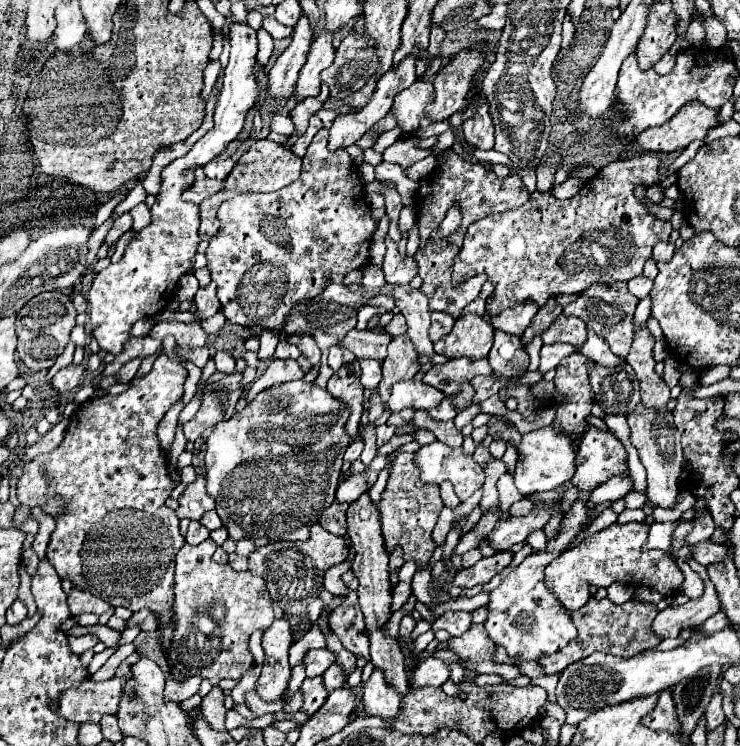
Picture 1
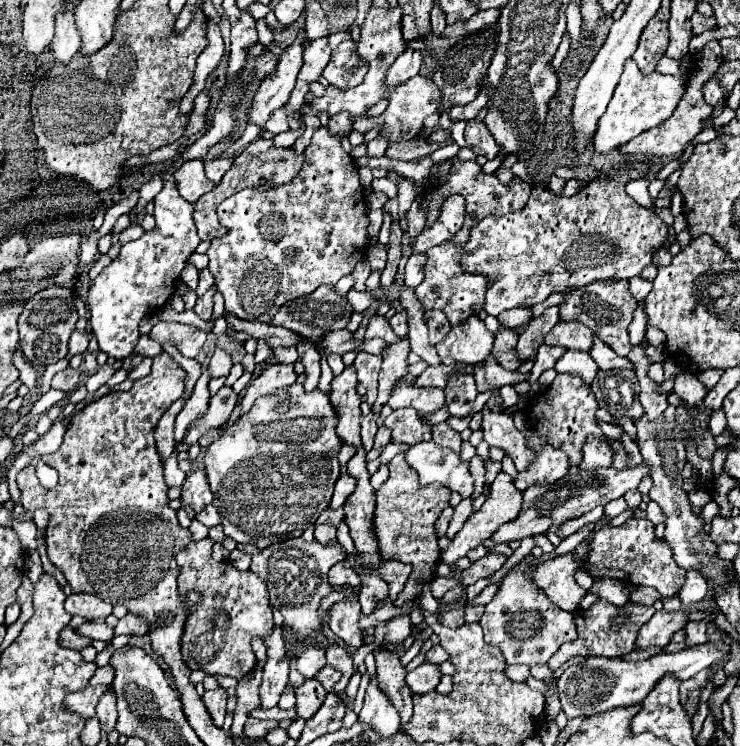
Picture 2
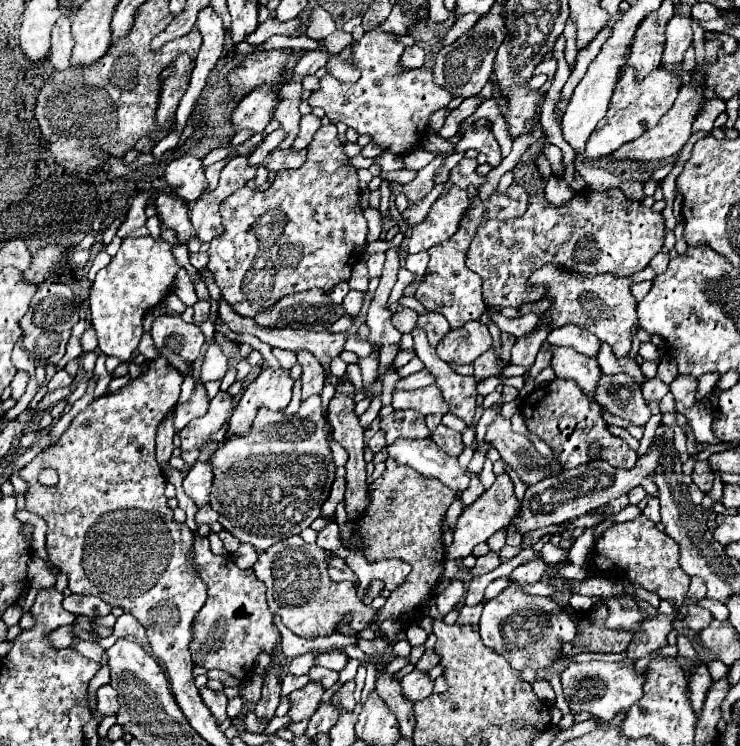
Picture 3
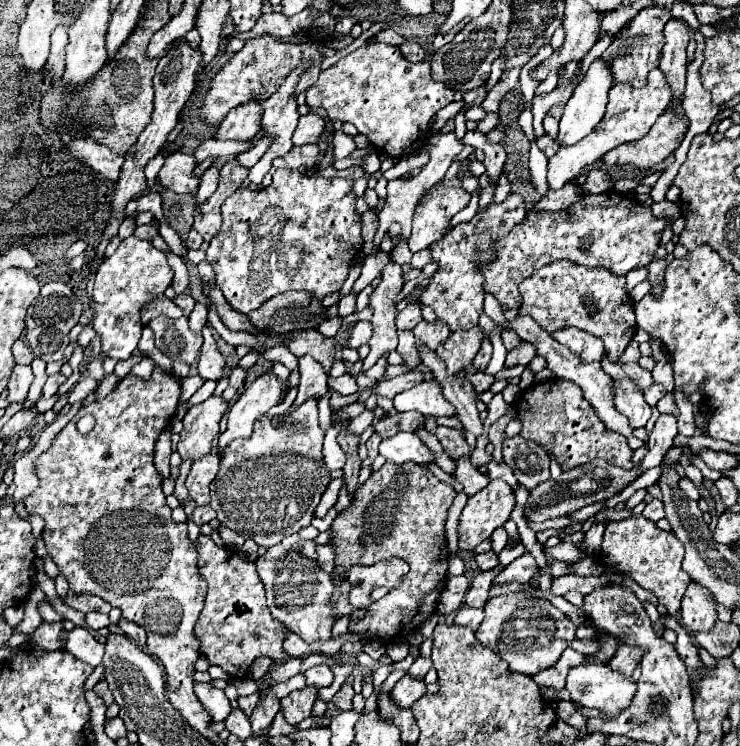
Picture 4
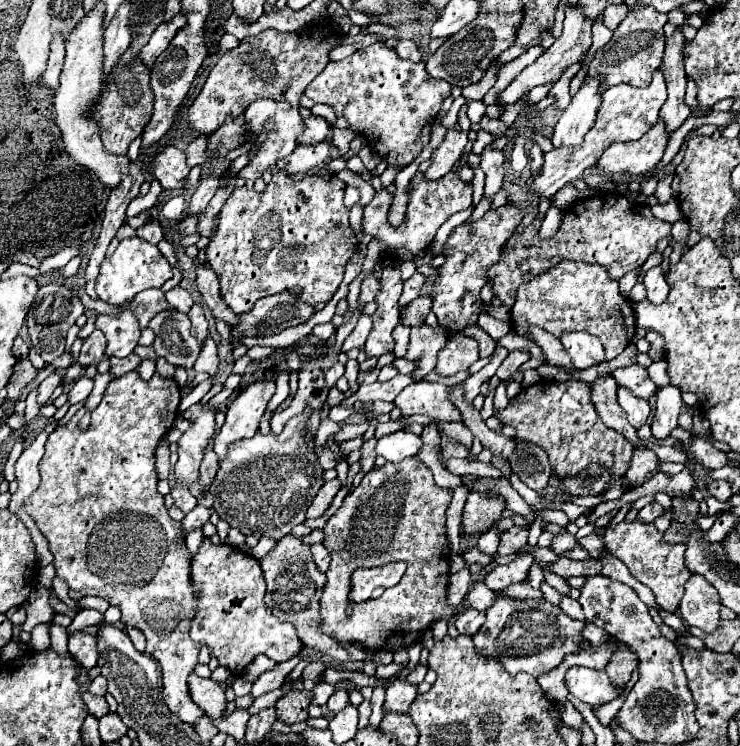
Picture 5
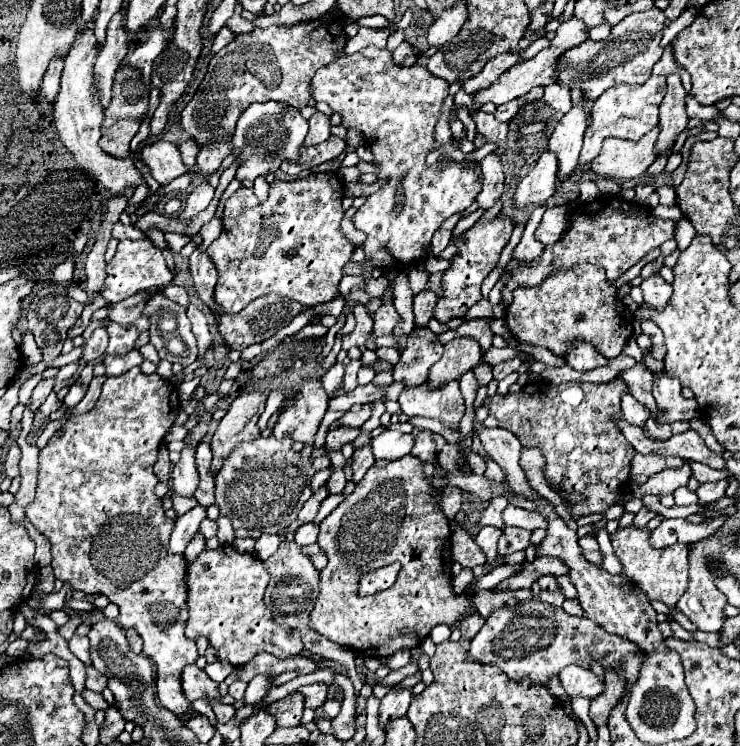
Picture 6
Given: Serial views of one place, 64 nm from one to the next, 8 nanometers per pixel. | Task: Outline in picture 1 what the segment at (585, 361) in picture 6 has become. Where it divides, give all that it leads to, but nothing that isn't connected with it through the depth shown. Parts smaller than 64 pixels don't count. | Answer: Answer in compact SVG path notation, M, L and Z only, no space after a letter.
M560 314L556 318L556 322L542 334L542 340L544 340L544 344L564 342L564 344L574 346L576 350L582 350L586 336L588 336L588 328L580 318Z

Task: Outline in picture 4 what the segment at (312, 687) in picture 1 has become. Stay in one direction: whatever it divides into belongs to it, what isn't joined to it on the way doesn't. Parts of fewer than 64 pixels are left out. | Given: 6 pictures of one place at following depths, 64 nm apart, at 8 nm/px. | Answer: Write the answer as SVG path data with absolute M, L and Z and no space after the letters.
M302 688L296 692L290 692L286 698L280 700L280 710L286 718L288 724L300 724L304 718L308 718L312 714L312 706L316 702L316 690L318 688Z

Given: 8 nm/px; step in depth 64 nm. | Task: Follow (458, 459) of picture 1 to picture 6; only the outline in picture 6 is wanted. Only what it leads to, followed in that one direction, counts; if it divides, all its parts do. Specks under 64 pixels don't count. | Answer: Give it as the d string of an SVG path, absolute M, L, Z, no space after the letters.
M392 428L384 430L382 434L378 434L370 440L374 458L386 458L386 460L398 460L398 458L410 454L412 446L414 446L414 438L410 434L402 434Z

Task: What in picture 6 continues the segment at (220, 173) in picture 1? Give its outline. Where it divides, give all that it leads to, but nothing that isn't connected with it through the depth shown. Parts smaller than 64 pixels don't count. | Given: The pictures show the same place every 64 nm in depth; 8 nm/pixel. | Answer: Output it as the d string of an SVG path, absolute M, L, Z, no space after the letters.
M202 182L200 186L196 186L192 190L192 194L188 196L186 206L178 212L178 220L184 220L184 222L192 220L196 214L206 210L206 206L210 204L212 196L214 196L214 186L210 186L208 182Z

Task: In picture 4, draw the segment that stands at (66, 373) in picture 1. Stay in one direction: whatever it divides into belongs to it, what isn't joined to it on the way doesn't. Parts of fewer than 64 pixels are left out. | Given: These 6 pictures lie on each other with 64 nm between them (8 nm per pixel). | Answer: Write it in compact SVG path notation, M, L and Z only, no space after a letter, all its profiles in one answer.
M62 374L48 376L48 380L46 380L44 388L42 388L42 398L50 398L52 394L56 394L56 392L58 392L58 386L60 386L64 380L66 380L66 376L62 376Z

